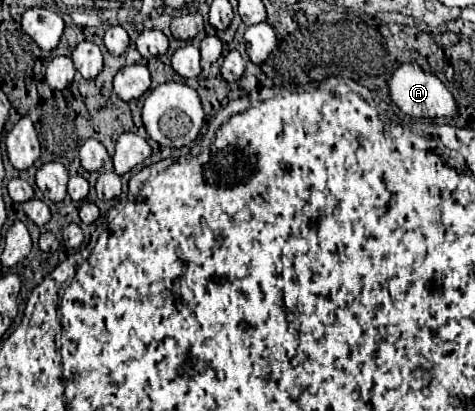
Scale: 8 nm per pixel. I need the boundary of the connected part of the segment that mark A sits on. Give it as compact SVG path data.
M399 63L399 67L389 77L389 97L405 115L417 119L435 119L435 117L455 119L459 115L459 103L455 101L451 91L439 81L437 75L423 71L417 63Z

